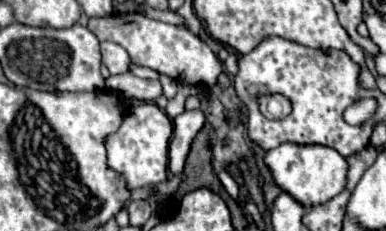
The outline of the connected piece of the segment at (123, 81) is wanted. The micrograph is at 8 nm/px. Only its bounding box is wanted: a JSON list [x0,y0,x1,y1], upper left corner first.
[106,72,162,102]

